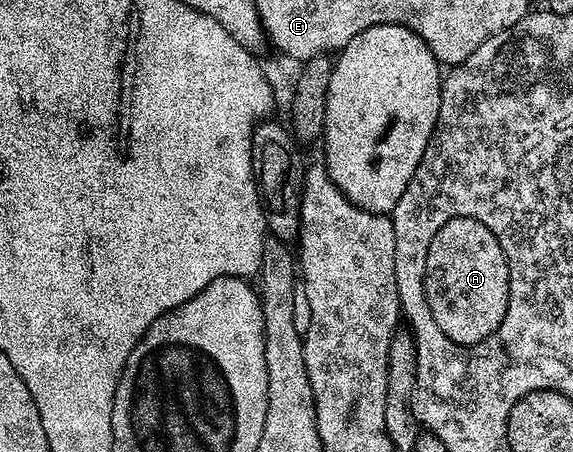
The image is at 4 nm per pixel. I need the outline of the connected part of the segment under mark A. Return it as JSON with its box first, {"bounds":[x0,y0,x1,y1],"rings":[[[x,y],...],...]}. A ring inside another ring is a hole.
{"bounds":[423,217,511,346],"rings":[[[457,217],[437,231],[427,251],[423,276],[434,322],[459,346],[476,345],[500,326],[511,294],[508,261],[493,231],[472,217]]]}

